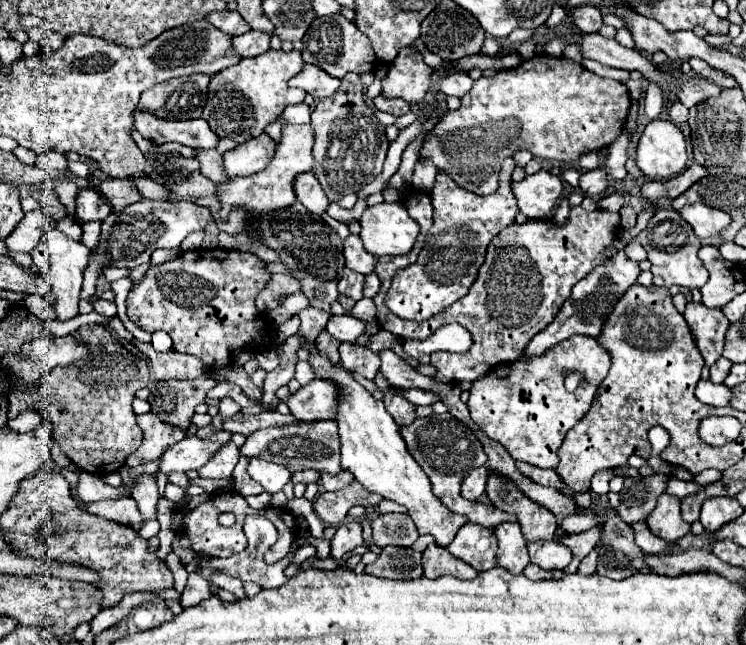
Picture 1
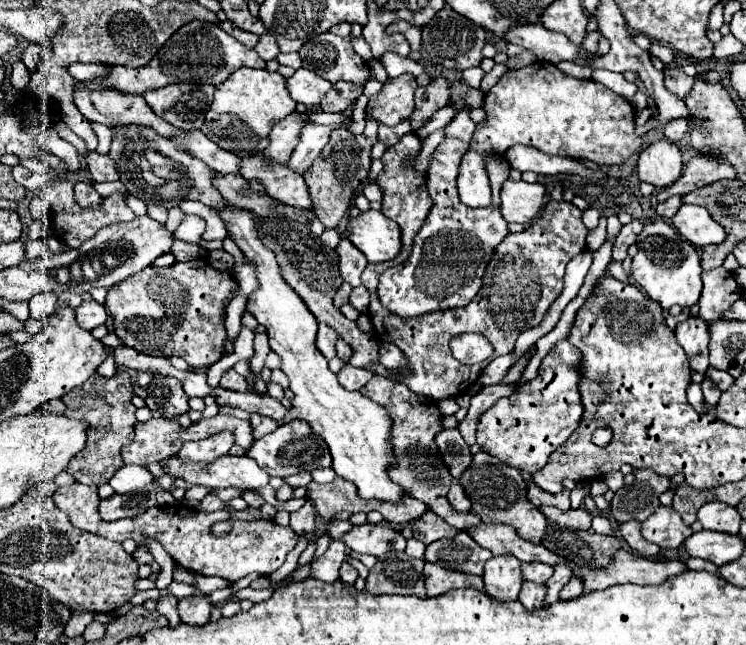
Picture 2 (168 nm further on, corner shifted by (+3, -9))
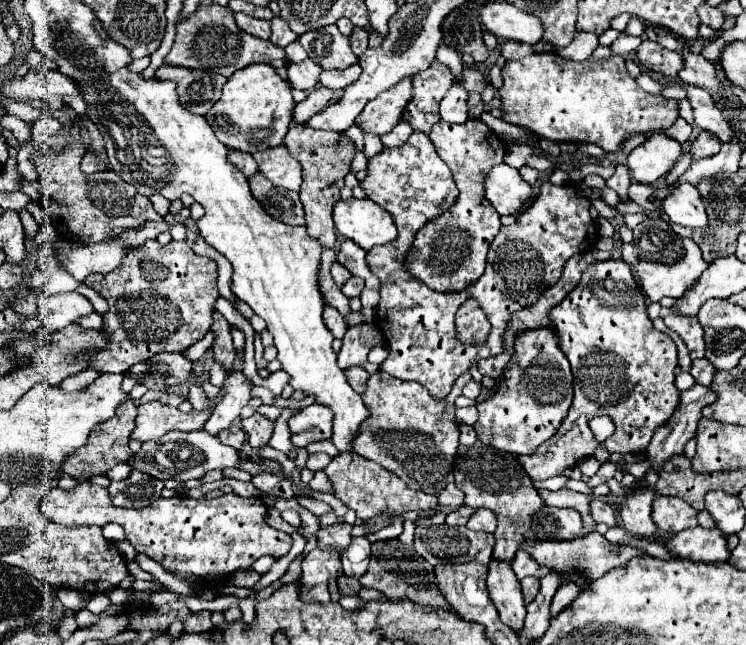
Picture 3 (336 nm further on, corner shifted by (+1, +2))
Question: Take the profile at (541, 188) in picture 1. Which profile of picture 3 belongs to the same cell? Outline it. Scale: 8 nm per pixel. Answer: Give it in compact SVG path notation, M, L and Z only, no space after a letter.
M507 164L493 166L485 176L485 198L491 206L503 214L517 214L531 196L531 186L519 176L519 172Z

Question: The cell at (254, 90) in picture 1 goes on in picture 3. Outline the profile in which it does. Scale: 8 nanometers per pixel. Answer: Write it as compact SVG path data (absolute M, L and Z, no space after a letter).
M253 64L227 80L221 98L207 112L207 122L227 148L255 154L283 144L289 124L293 122L293 108L295 100L291 88L277 76L275 68L269 64Z

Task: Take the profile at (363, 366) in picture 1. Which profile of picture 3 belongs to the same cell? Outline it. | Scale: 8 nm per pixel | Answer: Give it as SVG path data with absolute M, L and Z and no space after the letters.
M355 366L355 368L345 370L345 374L347 374L347 380L349 380L351 388L355 392L363 394L365 392L365 386L367 386L367 380L369 380L369 372L365 368L361 368L361 366Z

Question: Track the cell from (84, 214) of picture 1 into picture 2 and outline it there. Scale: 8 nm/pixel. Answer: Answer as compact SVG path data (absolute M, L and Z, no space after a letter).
M87 183L75 185L75 201L77 201L79 207L91 207L91 209L101 207L101 197L97 197L95 189Z

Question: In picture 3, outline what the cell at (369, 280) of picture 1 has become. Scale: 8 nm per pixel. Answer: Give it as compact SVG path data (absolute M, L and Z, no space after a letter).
M351 276L351 278L349 278L345 284L343 284L341 292L343 292L347 298L357 298L357 296L361 294L363 286L365 286L365 282L363 282L361 278L355 278L355 276Z

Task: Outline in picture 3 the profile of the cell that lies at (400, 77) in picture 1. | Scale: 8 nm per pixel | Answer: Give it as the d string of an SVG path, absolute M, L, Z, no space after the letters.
M403 80L391 86L387 92L381 92L375 100L363 108L357 116L355 124L363 130L363 134L383 136L393 130L393 126L401 120L403 108L411 98L411 80Z

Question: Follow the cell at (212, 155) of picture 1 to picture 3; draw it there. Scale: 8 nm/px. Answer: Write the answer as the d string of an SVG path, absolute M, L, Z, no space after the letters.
M255 174L249 178L251 192L257 200L261 200L261 206L267 208L265 212L273 216L279 222L285 222L289 226L303 226L305 224L305 212L303 204L299 200L297 192L289 192L285 188L275 188L263 174Z

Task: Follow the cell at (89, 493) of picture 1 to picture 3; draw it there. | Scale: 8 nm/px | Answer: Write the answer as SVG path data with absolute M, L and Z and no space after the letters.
M131 472L123 482L111 482L109 494L115 506L121 508L145 508L161 498L163 482L141 472Z

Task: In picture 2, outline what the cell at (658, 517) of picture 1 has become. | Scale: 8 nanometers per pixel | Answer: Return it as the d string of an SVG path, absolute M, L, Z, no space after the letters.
M665 505L657 507L657 511L643 523L643 537L661 549L679 547L691 533L691 527L681 521L681 515Z

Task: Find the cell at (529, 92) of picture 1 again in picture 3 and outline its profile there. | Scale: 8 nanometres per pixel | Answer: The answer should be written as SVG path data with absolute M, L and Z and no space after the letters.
M529 54L521 60L507 62L503 68L503 80L505 84L499 90L499 94L503 100L505 120L553 142L591 142L601 146L605 152L615 152L631 134L665 130L679 118L677 100L665 100L663 96L655 96L641 90L635 78L627 74L623 56L611 56L605 60L589 58L585 62L573 62L563 60L557 54Z

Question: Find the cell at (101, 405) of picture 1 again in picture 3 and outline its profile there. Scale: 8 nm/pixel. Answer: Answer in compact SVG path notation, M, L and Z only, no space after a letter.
M127 402L127 404L121 404L115 412L115 416L111 420L107 420L105 424L99 426L99 434L91 434L87 438L87 444L77 448L63 464L63 472L69 474L71 478L75 478L77 482L83 482L83 480L89 480L91 476L97 476L97 474L105 474L107 470L111 470L115 464L119 462L127 462L133 452L129 450L127 442L129 442L129 436L133 432L133 426L135 426L135 412L137 408Z

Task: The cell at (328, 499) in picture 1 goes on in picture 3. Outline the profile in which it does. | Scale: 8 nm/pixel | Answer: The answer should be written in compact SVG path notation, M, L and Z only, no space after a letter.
M343 452L341 456L333 458L325 468L325 474L335 488L335 496L345 506L355 510L359 520L369 520L373 516L399 516L409 510L429 510L437 506L437 496L411 490L399 476L355 452Z

